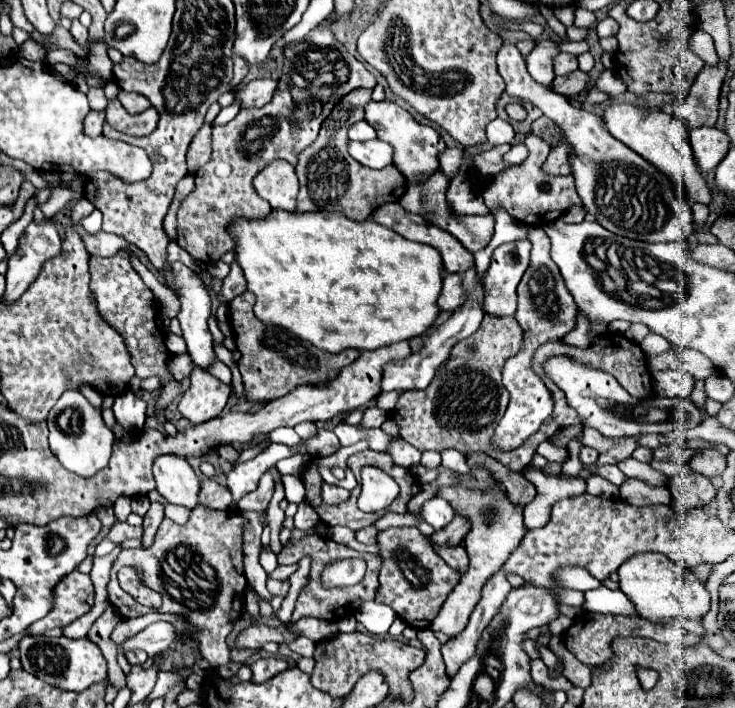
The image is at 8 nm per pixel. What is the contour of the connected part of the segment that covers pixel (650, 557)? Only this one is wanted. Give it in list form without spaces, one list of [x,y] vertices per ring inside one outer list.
[[[659,552],[635,554],[619,566],[621,590],[633,600],[637,612],[653,622],[669,622],[673,618],[701,618],[709,610],[709,592],[691,570],[681,568]]]

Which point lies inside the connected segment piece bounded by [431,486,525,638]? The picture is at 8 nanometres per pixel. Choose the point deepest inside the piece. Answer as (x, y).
(498, 526)

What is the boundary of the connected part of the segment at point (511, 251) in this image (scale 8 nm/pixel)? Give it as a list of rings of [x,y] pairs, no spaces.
[[[515,240],[495,248],[491,266],[485,274],[485,312],[495,316],[515,314],[517,284],[529,266],[529,250],[529,240]]]

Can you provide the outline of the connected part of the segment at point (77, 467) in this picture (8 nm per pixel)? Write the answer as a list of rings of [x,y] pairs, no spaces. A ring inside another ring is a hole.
[[[67,390],[59,402],[51,408],[49,418],[49,446],[51,452],[57,456],[63,468],[69,472],[75,472],[79,476],[93,476],[95,472],[103,470],[109,462],[111,456],[111,446],[113,446],[113,432],[105,426],[101,412],[95,410],[87,398],[77,392],[77,390]]]

